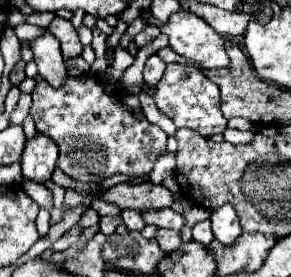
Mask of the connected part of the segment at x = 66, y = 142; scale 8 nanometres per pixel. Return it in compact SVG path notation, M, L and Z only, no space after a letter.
M83 75L67 79L63 91L55 91L49 83L37 83L33 91L31 115L37 131L49 135L59 147L57 167L75 181L99 183L115 173L145 175L153 169L155 159L165 153L167 134L147 119L133 117L117 95L109 95L91 83L97 79Z

